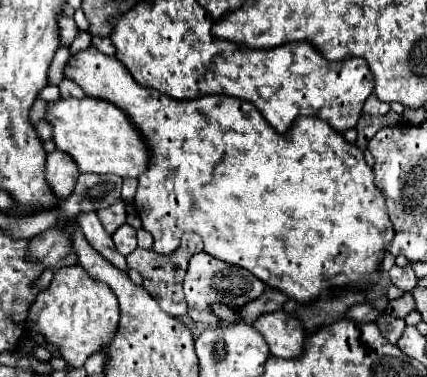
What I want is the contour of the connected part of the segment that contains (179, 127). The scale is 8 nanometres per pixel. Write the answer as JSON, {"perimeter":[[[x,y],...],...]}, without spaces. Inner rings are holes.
{"perimeter":[[[87,47],[85,51],[79,51],[77,55],[73,55],[65,67],[65,77],[77,81],[81,85],[81,89],[85,91],[85,95],[89,97],[99,97],[105,99],[113,105],[117,105],[127,119],[131,121],[131,125],[135,125],[135,129],[143,135],[143,143],[149,151],[149,167],[143,175],[139,175],[139,187],[137,187],[137,195],[135,195],[135,207],[137,213],[143,221],[143,229],[149,231],[155,239],[153,243],[153,251],[161,253],[161,255],[169,255],[179,247],[181,235],[185,231],[193,231],[197,235],[203,237],[205,241],[205,253],[209,253],[215,259],[223,259],[225,263],[231,265],[239,265],[247,271],[251,271],[253,275],[257,275],[261,281],[265,281],[269,287],[275,287],[279,291],[285,291],[289,297],[297,299],[299,303],[309,303],[313,301],[323,289],[327,287],[335,287],[335,285],[367,285],[367,283],[375,283],[379,277],[379,265],[381,265],[381,257],[385,247],[389,245],[391,237],[393,237],[393,229],[391,229],[391,221],[387,215],[387,205],[383,201],[383,195],[379,193],[379,189],[373,183],[373,171],[371,167],[365,163],[363,153],[359,151],[357,145],[351,145],[345,141],[345,137],[341,133],[337,133],[335,129],[331,129],[325,121],[321,121],[319,117],[299,117],[297,121],[293,121],[293,127],[287,133],[277,133],[267,121],[265,117],[259,113],[259,109],[243,99],[237,97],[227,97],[227,95],[207,95],[207,97],[197,97],[191,101],[175,101],[155,89],[149,87],[141,87],[139,83],[135,83],[135,79],[131,77],[131,73],[119,63],[115,61],[115,57],[109,57],[101,51],[97,51],[95,47]]]}

